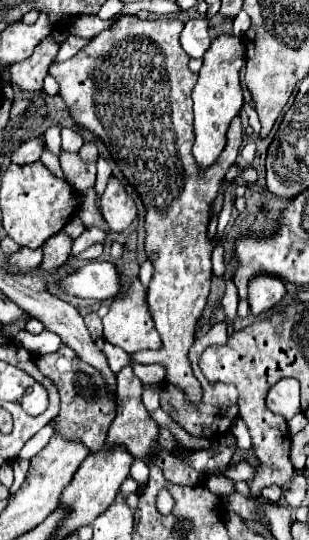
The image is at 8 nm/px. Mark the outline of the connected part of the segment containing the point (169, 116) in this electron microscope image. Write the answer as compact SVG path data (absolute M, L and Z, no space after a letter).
M123 16L113 28L101 32L99 36L95 36L83 50L77 52L77 56L65 60L65 62L57 62L57 64L51 64L49 66L49 74L57 80L59 84L59 96L63 98L65 106L69 108L71 116L73 116L73 122L89 132L93 132L95 136L99 136L103 140L103 144L109 148L111 152L111 158L113 162L117 164L117 168L123 172L125 180L135 188L135 192L141 196L143 200L143 206L145 206L145 252L147 252L147 258L149 262L153 264L153 280L149 284L149 292L147 292L147 302L149 302L149 310L151 310L151 316L153 316L153 322L157 326L157 332L161 334L161 340L163 340L163 346L159 350L143 350L143 352L135 352L133 354L133 360L141 362L141 364L147 364L147 362L159 362L165 366L165 380L167 382L173 382L173 386L177 386L185 398L189 398L189 402L197 404L201 402L201 384L199 380L193 376L191 372L191 362L189 362L189 348L193 344L193 332L195 332L195 324L207 304L207 296L209 296L209 290L211 290L211 276L213 276L213 270L211 270L211 240L209 240L209 222L211 222L211 208L213 208L213 202L217 198L217 190L219 190L219 184L221 180L225 178L227 174L227 168L237 160L239 156L239 150L241 150L241 144L243 144L243 126L241 126L241 118L237 116L231 126L229 126L229 140L225 144L225 152L221 152L221 158L217 158L217 162L213 162L213 166L209 170L205 170L205 174L201 174L201 170L197 170L197 162L193 162L193 100L191 100L191 92L193 92L193 86L197 82L197 74L193 74L187 64L189 64L189 54L181 48L181 42L179 42L179 36L181 36L181 30L183 30L183 22L177 20L177 18L171 18L171 20L139 20L137 16Z

